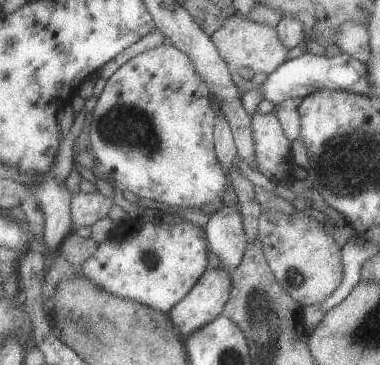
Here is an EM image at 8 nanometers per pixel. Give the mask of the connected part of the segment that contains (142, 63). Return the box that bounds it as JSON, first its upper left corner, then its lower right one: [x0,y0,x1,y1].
[88,42,229,208]

